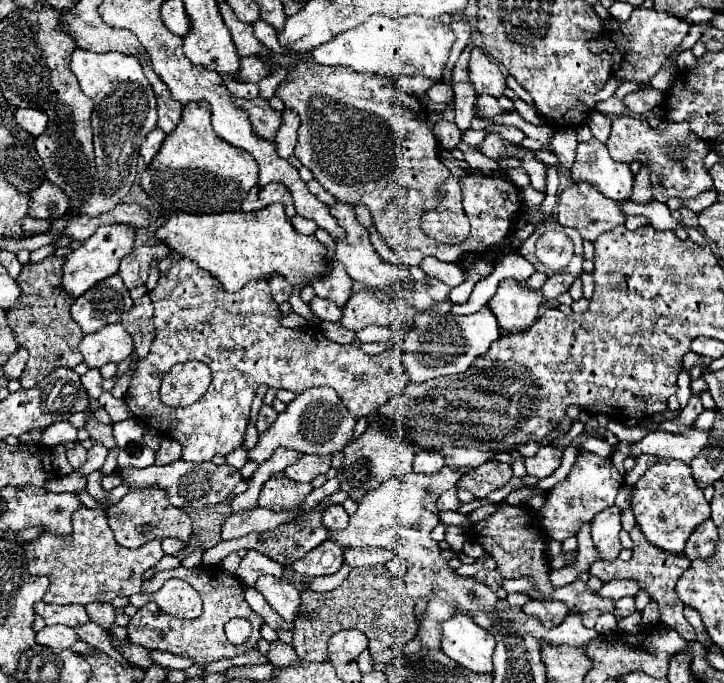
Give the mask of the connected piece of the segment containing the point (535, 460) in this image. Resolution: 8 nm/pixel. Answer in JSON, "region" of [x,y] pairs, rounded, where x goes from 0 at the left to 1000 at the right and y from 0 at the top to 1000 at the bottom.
{"region":[[[749,654],[738,669],[724,672],[729,695],[735,695],[740,701],[751,701],[751,698],[762,695],[773,684],[773,675],[776,675],[776,663],[762,654]]]}

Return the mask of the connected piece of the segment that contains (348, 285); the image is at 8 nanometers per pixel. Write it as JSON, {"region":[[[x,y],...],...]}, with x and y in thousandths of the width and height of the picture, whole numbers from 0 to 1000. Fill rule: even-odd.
{"region":[[[461,379],[453,385],[453,391],[456,394],[450,397],[450,403],[428,411],[428,417],[434,420],[439,435],[450,435],[450,438],[461,441],[464,447],[475,449],[486,432],[486,408],[470,382]]]}

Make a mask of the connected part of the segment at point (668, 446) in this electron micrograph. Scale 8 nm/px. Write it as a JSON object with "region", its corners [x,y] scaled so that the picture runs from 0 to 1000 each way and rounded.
{"region":[[[950,628],[948,634],[920,634],[920,631],[898,631],[887,646],[873,652],[873,669],[887,663],[898,663],[906,669],[925,669],[956,678],[959,669],[978,654],[978,637],[967,628]]]}

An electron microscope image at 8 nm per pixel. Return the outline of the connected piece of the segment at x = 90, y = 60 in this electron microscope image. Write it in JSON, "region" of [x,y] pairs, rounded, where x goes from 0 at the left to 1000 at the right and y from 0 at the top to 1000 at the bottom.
{"region":[[[102,72],[99,107],[108,113],[113,133],[130,148],[127,189],[133,221],[133,268],[130,283],[113,300],[110,312],[135,315],[157,306],[166,291],[180,280],[188,265],[191,218],[210,189],[215,189],[215,142],[196,107],[191,83],[171,78],[124,78],[119,72]]]}

